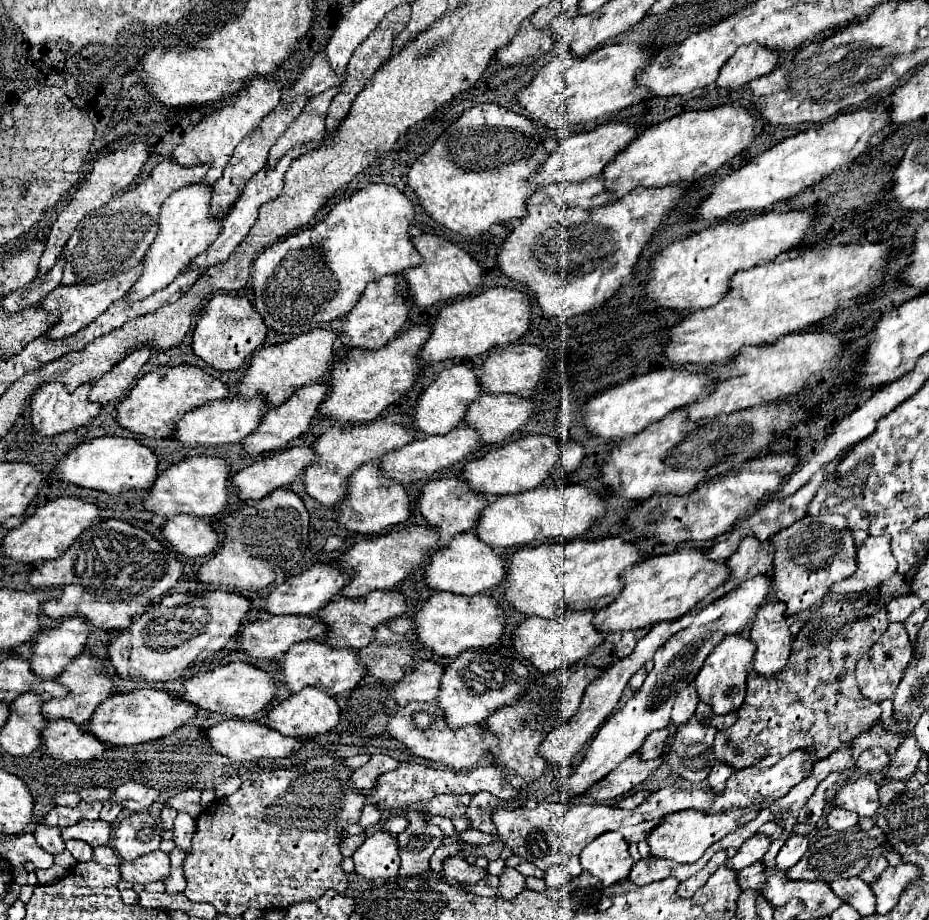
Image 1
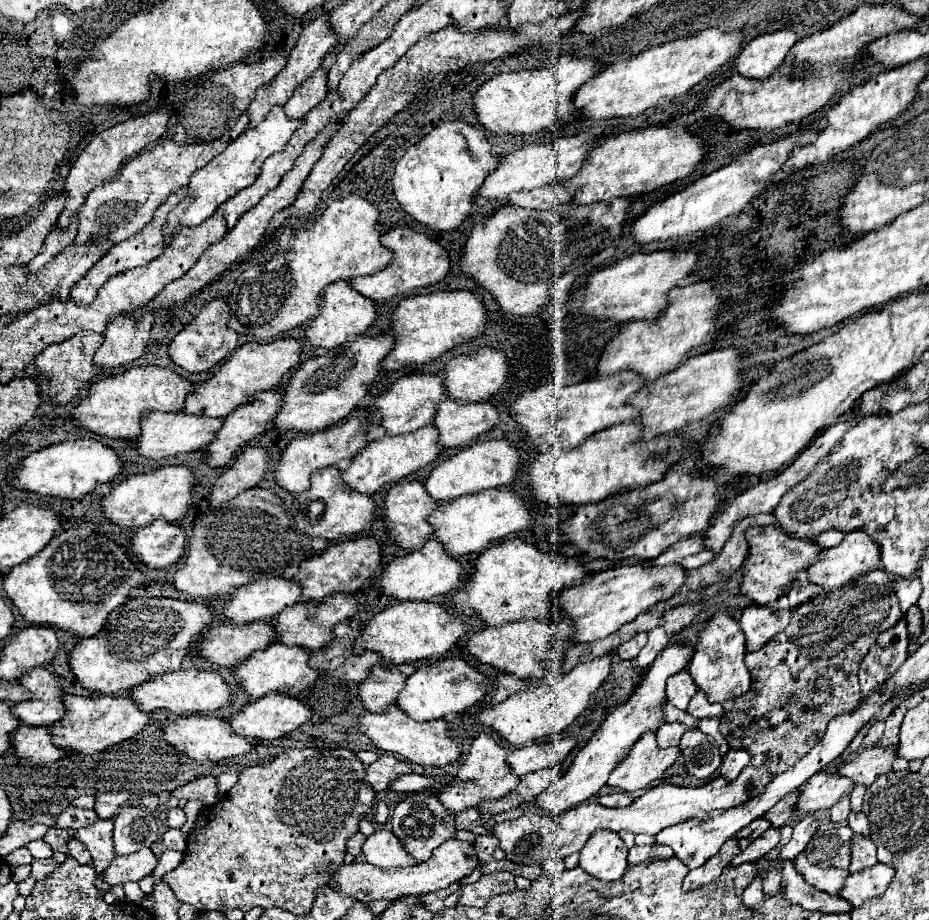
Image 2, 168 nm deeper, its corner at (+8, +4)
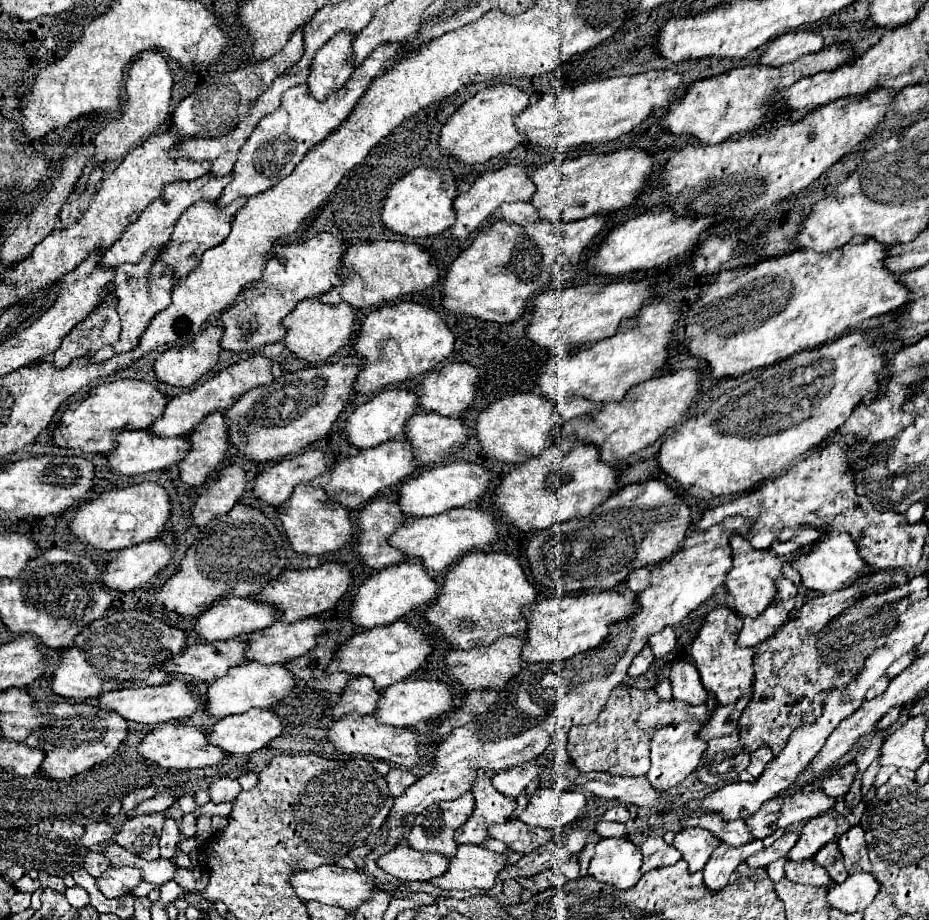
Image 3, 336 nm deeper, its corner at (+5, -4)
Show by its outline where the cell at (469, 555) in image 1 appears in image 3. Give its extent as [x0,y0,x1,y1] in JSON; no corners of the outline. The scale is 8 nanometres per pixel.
[349,557,439,629]

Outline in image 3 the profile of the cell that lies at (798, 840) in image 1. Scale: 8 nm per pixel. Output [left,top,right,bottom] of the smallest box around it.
[789,815,837,861]

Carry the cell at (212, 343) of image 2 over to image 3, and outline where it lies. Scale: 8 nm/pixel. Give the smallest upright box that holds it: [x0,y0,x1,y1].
[155,325,221,387]

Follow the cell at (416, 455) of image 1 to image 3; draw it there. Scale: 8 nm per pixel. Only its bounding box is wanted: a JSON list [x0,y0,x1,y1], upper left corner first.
[323,439,417,511]

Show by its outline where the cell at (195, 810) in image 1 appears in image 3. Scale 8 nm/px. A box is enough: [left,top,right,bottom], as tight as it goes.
[209,777,241,803]

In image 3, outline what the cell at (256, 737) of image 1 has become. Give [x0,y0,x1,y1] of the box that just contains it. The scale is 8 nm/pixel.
[139,723,227,769]

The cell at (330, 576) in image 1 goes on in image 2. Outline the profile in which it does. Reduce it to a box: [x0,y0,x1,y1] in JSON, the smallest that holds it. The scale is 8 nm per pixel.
[222,579,300,625]

